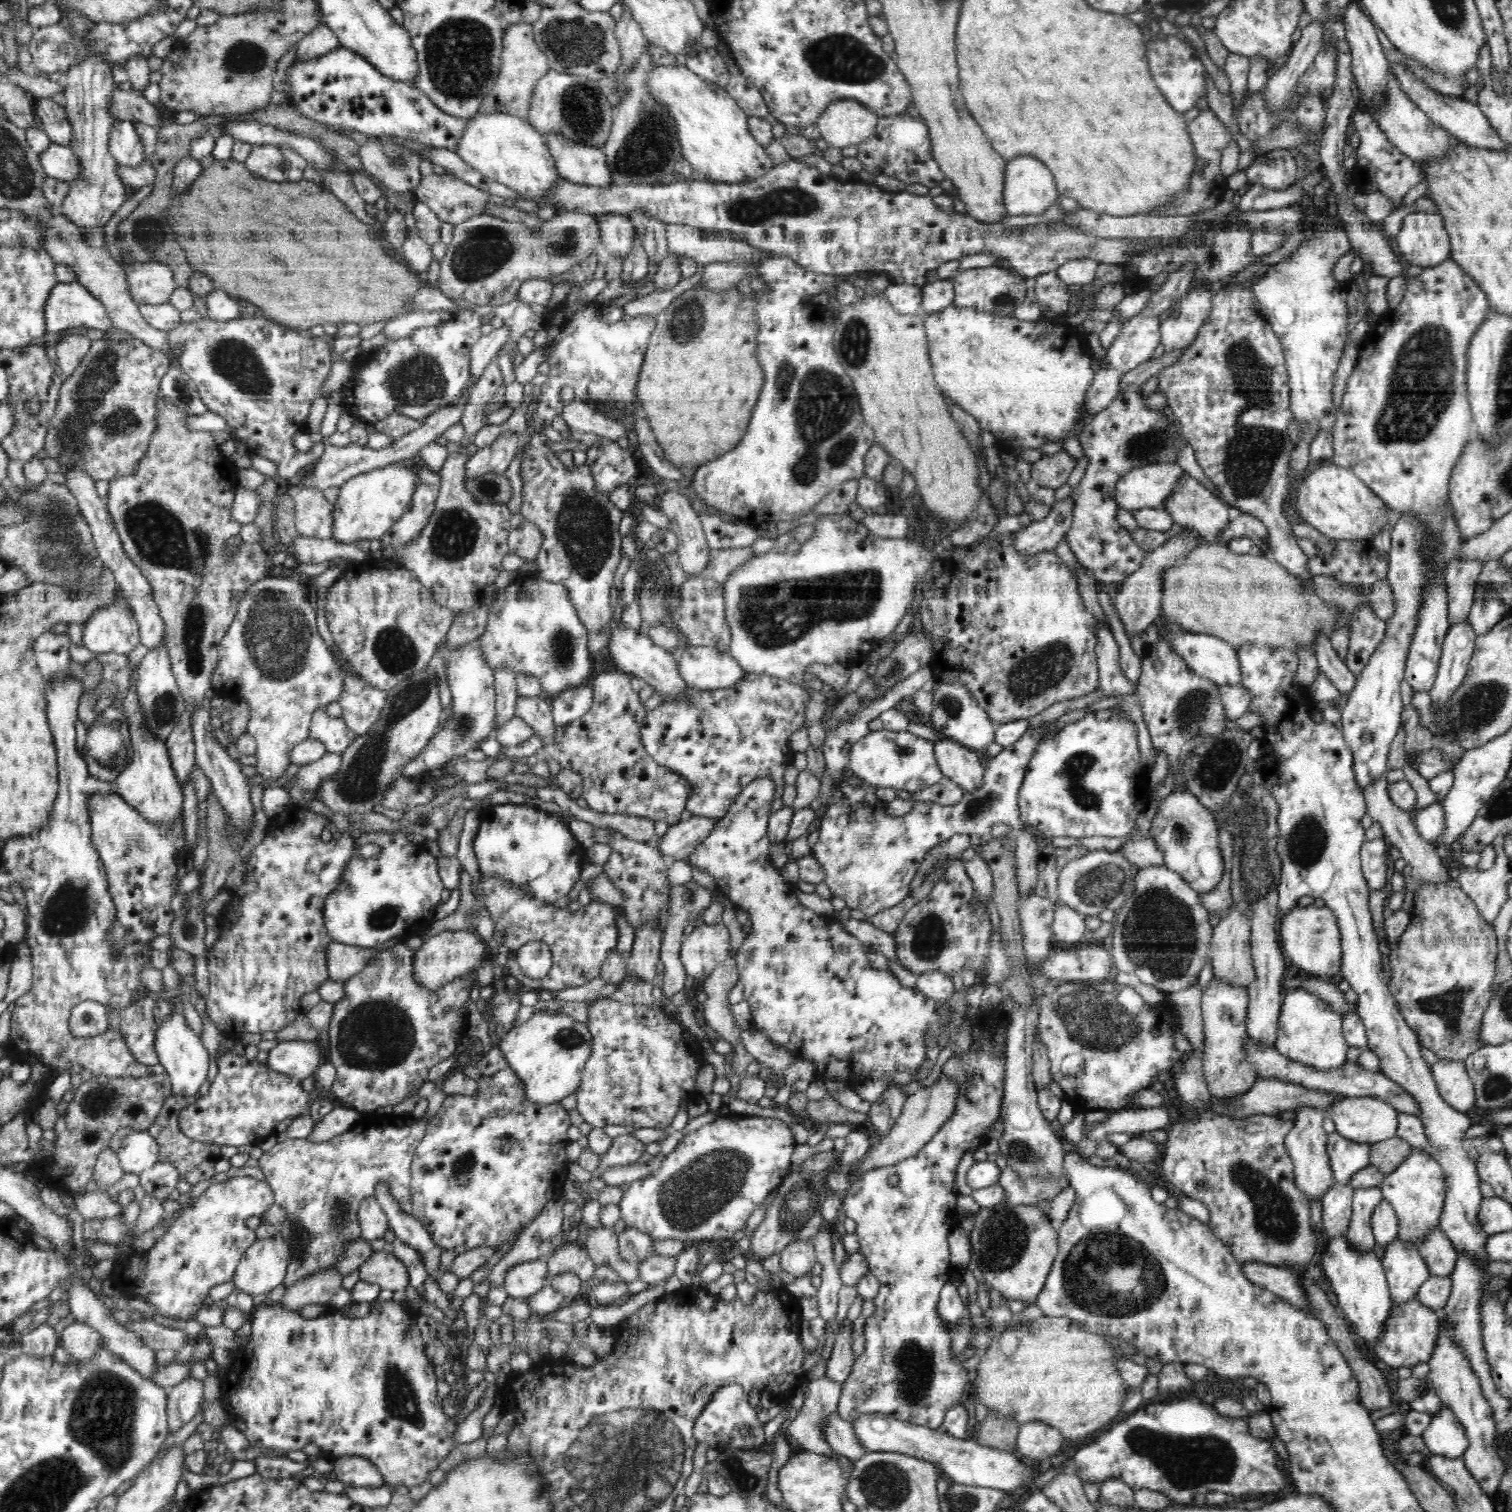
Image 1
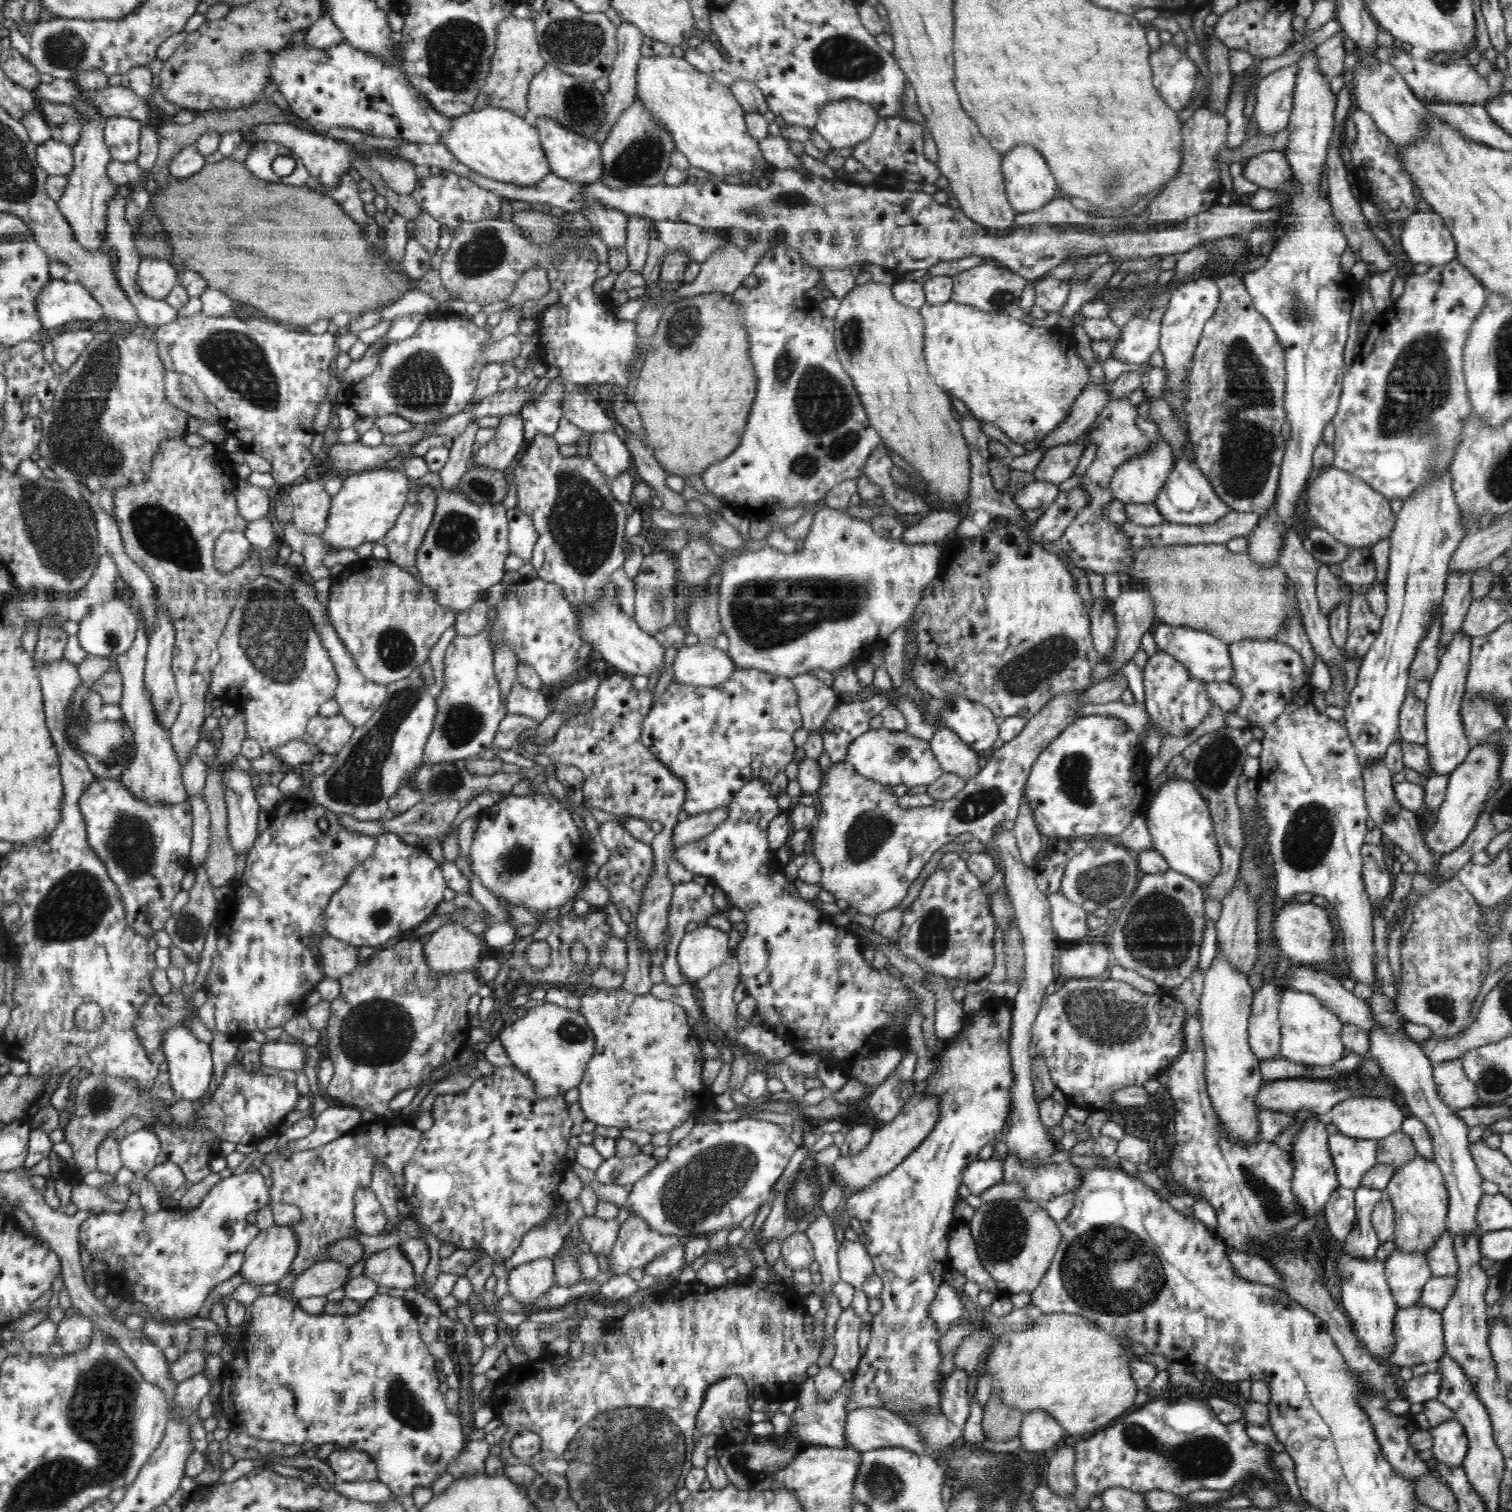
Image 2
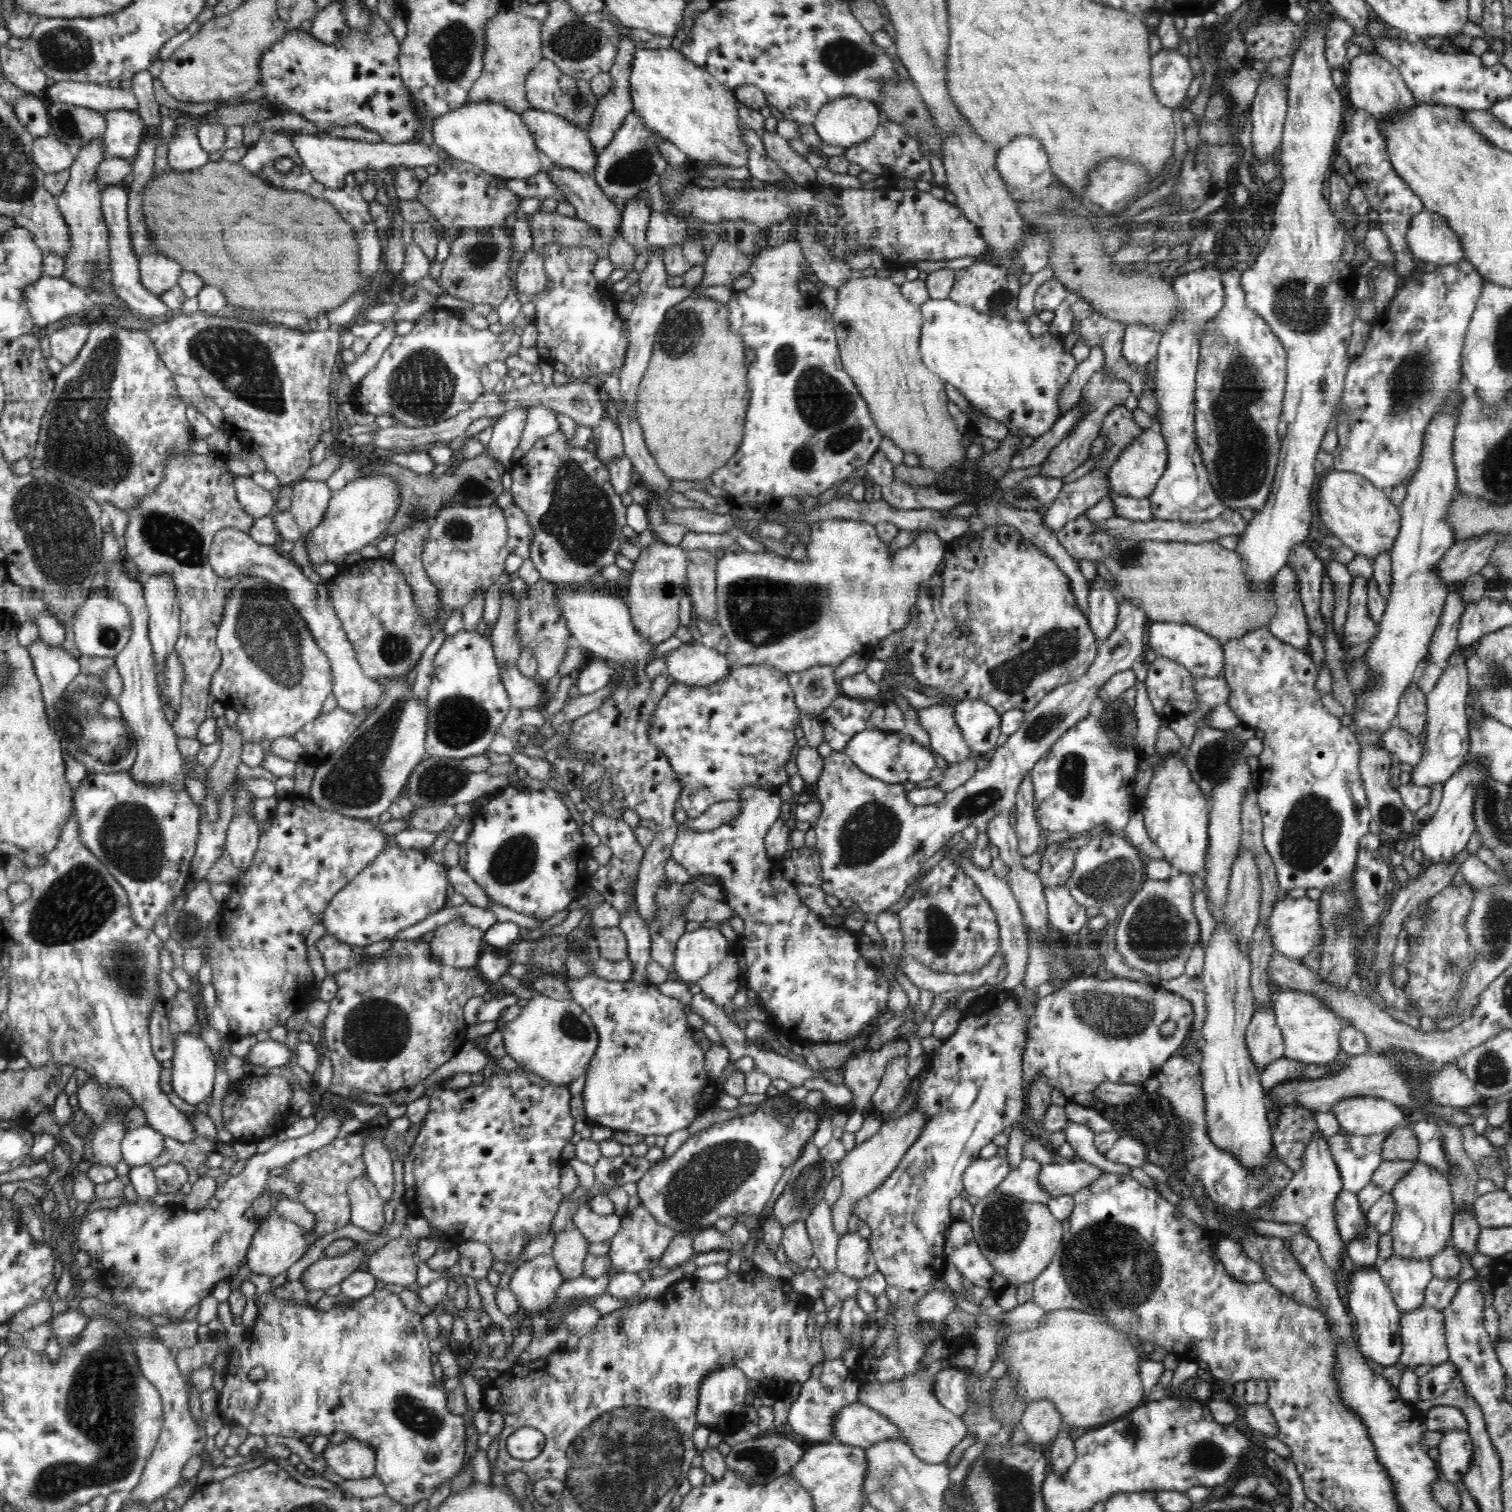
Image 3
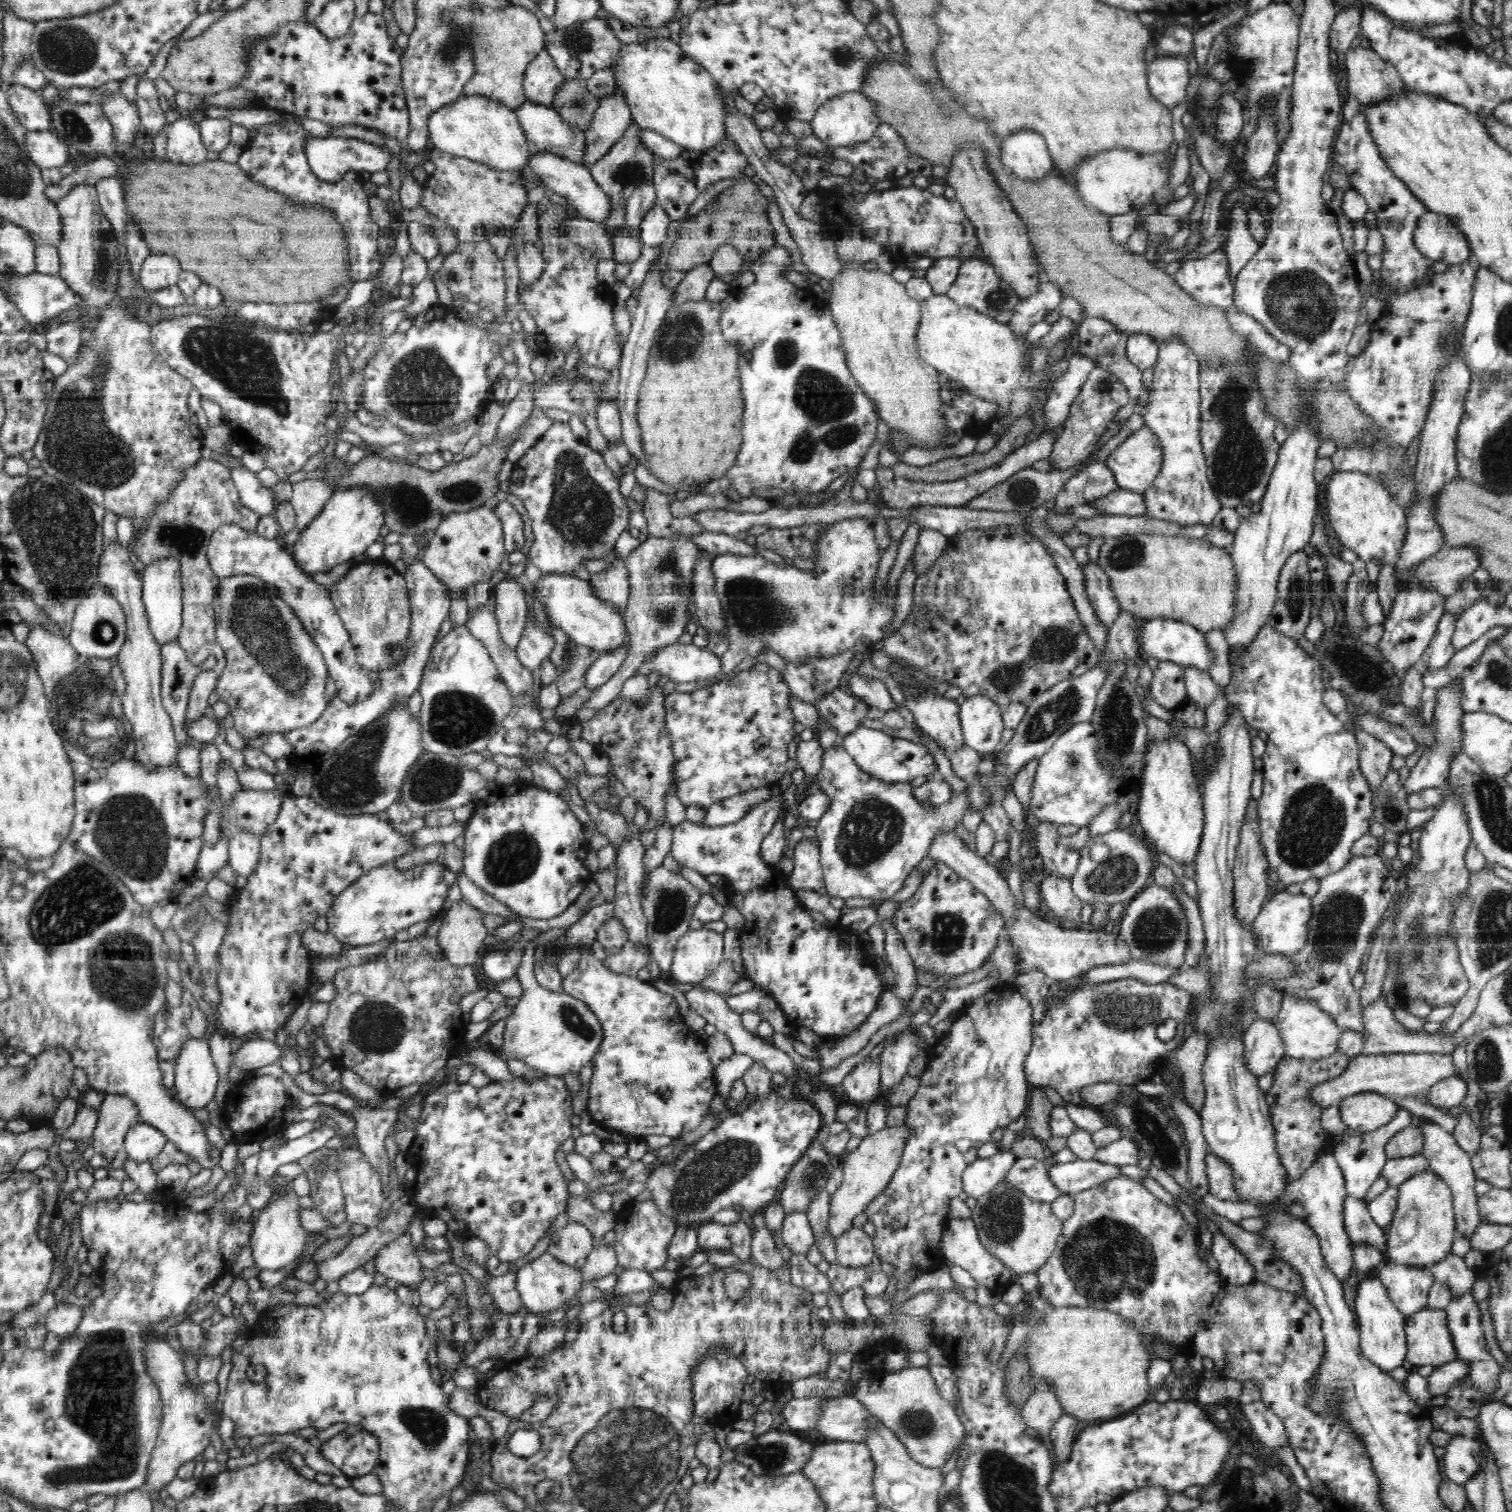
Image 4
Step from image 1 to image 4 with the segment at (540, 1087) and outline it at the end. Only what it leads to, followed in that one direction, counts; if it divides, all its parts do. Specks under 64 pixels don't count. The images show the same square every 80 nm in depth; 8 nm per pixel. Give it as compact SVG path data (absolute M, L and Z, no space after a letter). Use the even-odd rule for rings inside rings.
M551 928L524 946L524 956L516 977L521 982L523 993L506 1020L504 1042L500 1054L504 1058L523 1060L530 1068L544 1075L562 1077L564 1074L579 1074L592 1061L603 1039L603 1030L598 1017L585 1002L563 992L546 990L538 984L534 974L537 944L546 944L551 939L564 936L568 928Z

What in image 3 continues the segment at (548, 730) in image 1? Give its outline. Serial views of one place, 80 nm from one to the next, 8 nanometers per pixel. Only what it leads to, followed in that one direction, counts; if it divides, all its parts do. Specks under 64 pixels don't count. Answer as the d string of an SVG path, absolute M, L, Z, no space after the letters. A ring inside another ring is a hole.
M516 664L500 669L501 682L504 684L510 707L514 709L538 709L542 708L543 684L528 677L524 677Z

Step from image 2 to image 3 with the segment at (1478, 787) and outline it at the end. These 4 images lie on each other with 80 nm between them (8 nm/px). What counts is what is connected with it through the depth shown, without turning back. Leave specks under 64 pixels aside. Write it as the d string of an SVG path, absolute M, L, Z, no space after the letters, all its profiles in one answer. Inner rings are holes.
M1477 762L1464 763L1445 783L1442 800L1435 816L1418 833L1420 848L1425 857L1424 867L1434 863L1449 863L1462 852L1469 843L1470 837L1477 830L1474 819L1474 792L1476 784L1489 778L1486 769Z

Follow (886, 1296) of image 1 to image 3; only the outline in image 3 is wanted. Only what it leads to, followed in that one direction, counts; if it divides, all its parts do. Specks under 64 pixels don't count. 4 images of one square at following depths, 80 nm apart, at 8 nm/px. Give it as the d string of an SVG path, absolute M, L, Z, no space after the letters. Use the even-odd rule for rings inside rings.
M1006 991L988 992L964 1011L958 1030L943 1040L942 1046L934 1052L929 1068L919 1076L921 1086L917 1092L916 1107L924 1111L926 1126L922 1128L918 1140L912 1144L897 1169L892 1171L878 1189L870 1196L864 1196L862 1202L858 1202L853 1208L852 1215L865 1222L872 1231L868 1242L877 1270L885 1276L886 1296L894 1310L876 1322L878 1336L870 1348L862 1350L857 1367L861 1385L874 1382L888 1384L892 1380L900 1380L926 1370L922 1358L930 1350L931 1344L926 1345L916 1333L922 1318L914 1308L933 1290L934 1279L942 1271L941 1265L945 1261L944 1244L948 1230L954 1223L950 1204L965 1190L964 1172L972 1162L982 1158L982 1148L992 1143L996 1134L1023 1118L1027 1108L1026 1094L1023 1091L1023 1052L1028 1040L1026 1024L1029 1018L1025 1008L1019 1005L1018 997Z

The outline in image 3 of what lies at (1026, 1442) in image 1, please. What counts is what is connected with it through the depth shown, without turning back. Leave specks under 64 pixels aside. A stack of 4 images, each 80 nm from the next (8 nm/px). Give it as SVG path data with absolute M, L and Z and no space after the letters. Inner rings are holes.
M1049 1400L1028 1402L1020 1426L1028 1435L1028 1443L1040 1445L1052 1443L1059 1434L1063 1422L1061 1414Z

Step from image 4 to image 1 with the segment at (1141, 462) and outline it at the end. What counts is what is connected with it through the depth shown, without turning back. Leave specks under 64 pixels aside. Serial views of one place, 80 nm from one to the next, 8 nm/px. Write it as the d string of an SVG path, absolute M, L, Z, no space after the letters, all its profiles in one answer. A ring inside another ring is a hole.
M1174 462L1134 468L1117 482L1115 499L1120 507L1131 513L1142 508L1164 507L1184 474L1185 471Z

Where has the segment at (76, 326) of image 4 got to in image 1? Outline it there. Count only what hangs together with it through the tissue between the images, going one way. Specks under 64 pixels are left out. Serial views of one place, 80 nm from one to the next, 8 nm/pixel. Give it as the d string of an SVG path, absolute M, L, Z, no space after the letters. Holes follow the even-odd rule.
M65 336L56 344L56 363L60 366L60 372L64 376L72 376L78 368L80 360L90 352L91 341L84 336Z

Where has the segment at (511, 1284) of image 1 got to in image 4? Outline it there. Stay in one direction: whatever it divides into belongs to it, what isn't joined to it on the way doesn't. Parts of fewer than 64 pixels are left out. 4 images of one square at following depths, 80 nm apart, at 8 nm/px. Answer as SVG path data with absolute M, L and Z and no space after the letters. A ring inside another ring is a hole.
M548 1251L520 1267L515 1275L516 1291L520 1294L522 1304L530 1313L540 1314L569 1308L570 1302L574 1299L585 1281L580 1270L560 1262Z

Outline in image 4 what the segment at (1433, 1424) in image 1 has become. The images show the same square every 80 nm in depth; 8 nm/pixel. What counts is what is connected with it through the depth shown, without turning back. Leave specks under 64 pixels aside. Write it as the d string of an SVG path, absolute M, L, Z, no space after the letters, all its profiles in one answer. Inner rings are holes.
M1457 1435L1445 1446L1444 1457L1440 1460L1441 1470L1448 1476L1448 1480L1459 1485L1476 1475L1482 1463L1480 1443Z

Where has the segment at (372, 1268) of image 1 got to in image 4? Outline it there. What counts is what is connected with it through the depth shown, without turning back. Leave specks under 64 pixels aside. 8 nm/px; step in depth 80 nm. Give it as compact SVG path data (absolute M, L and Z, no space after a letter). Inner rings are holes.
M408 1232L398 1236L394 1242L386 1244L384 1248L381 1248L374 1257L375 1272L383 1274L386 1278L392 1278L399 1283L399 1287L408 1288L412 1285L418 1284L424 1280L422 1274L424 1267L418 1259L418 1255L414 1253L414 1249L411 1242L411 1236Z

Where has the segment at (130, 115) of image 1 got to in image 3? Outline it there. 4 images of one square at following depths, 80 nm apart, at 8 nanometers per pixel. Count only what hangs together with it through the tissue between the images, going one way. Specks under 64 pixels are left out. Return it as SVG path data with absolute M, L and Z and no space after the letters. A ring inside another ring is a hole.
M56 81L43 91L42 96L47 102L91 108L102 115L110 110L138 112L138 99L131 89L112 88L108 82L98 84Z

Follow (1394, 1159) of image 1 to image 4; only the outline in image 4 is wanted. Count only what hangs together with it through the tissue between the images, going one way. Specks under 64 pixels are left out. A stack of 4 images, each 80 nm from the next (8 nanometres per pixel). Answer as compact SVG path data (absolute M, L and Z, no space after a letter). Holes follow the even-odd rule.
M1415 1123L1397 1132L1387 1143L1385 1153L1389 1159L1420 1155L1424 1150L1421 1123Z

